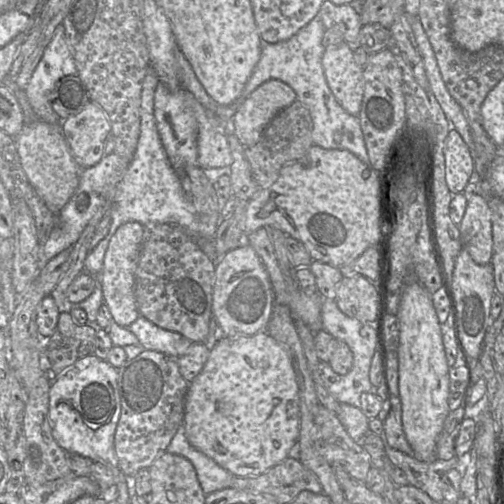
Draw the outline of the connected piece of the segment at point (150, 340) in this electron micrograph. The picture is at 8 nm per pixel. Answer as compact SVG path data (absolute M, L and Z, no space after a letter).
M141 314L128 329L137 337L144 350L153 350L178 358L176 343L182 338L179 332L158 327Z

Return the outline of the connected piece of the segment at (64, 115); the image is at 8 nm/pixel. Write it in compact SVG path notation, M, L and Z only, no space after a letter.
M78 75L65 76L57 81L50 95L51 106L61 121L79 113L90 101Z

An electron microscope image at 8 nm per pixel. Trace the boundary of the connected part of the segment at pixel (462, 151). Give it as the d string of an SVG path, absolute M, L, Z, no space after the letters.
M450 129L444 142L445 179L449 190L463 193L470 180L477 180L475 162L461 135Z

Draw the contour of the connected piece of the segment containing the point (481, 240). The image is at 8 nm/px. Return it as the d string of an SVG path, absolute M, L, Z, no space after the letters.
M474 196L468 201L459 225L463 248L480 265L489 264L493 252L491 210L486 198Z

